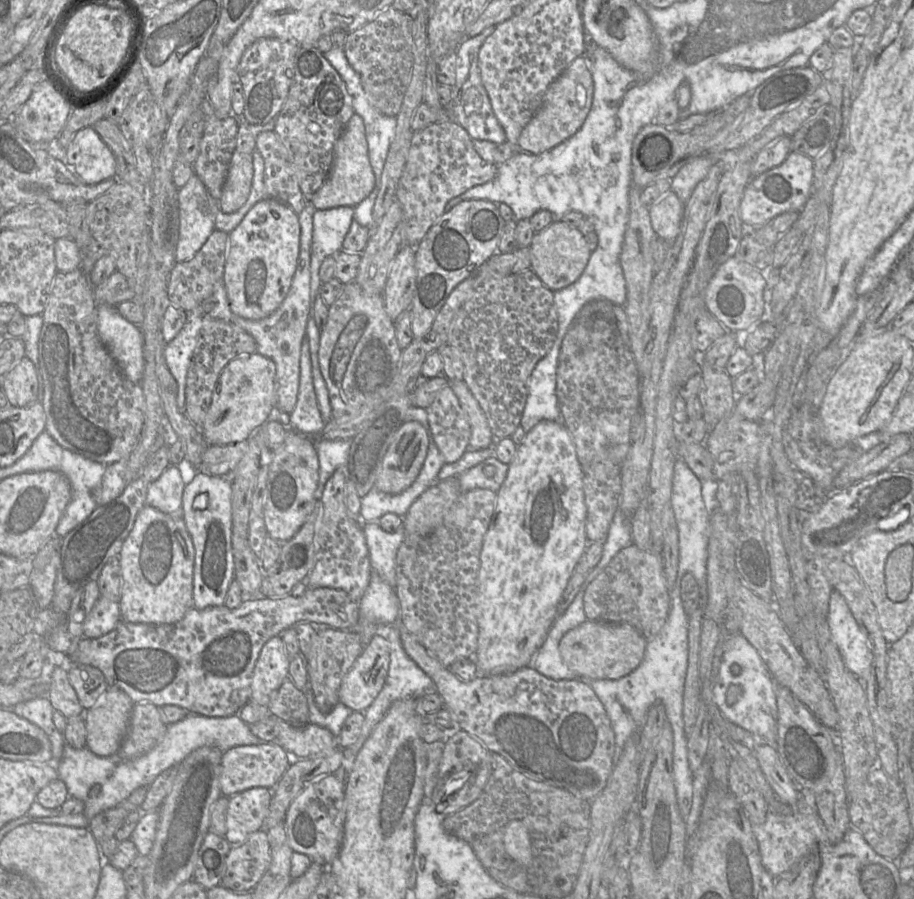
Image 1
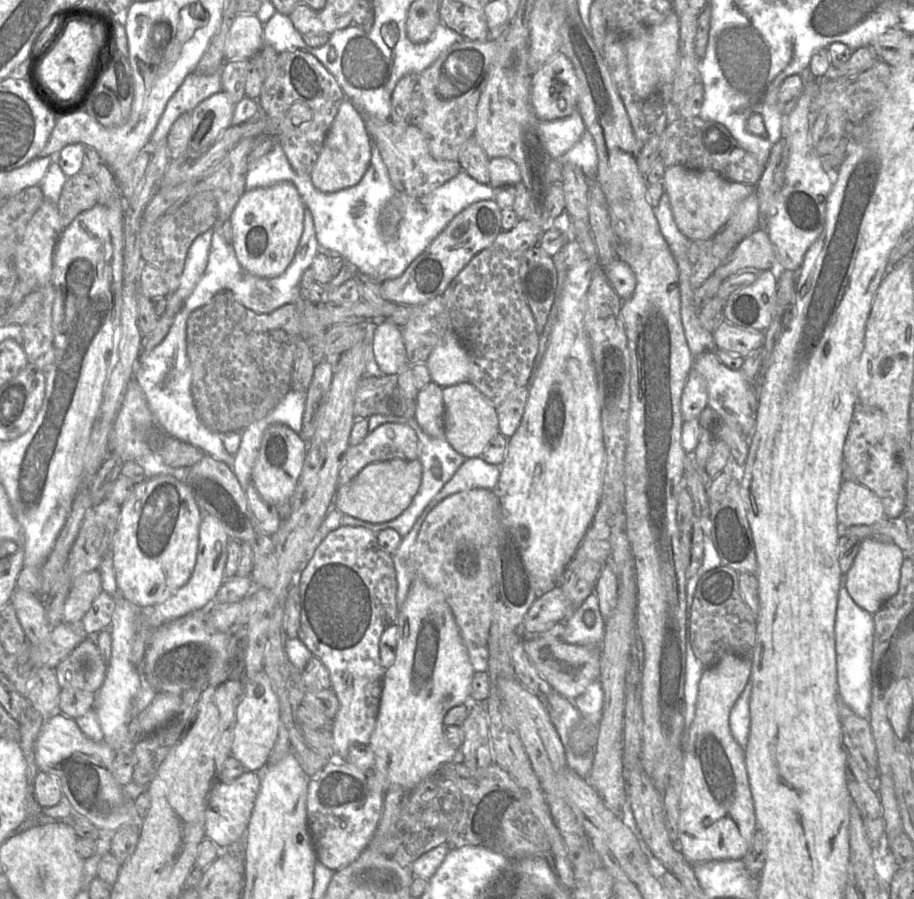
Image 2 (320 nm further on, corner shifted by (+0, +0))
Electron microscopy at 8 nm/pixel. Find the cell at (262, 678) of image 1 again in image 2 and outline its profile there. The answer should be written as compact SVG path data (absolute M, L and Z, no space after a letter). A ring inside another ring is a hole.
M264 670L259 671L247 684L244 694L236 708L231 755L240 761L247 771L261 772L276 742L279 729L279 701L271 681Z

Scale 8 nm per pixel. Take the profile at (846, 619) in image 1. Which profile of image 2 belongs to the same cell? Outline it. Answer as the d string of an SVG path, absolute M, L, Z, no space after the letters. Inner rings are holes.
M846 576L842 577L835 620L838 695L855 714L867 719L870 716L872 700L874 634L873 615L856 604L847 589Z

